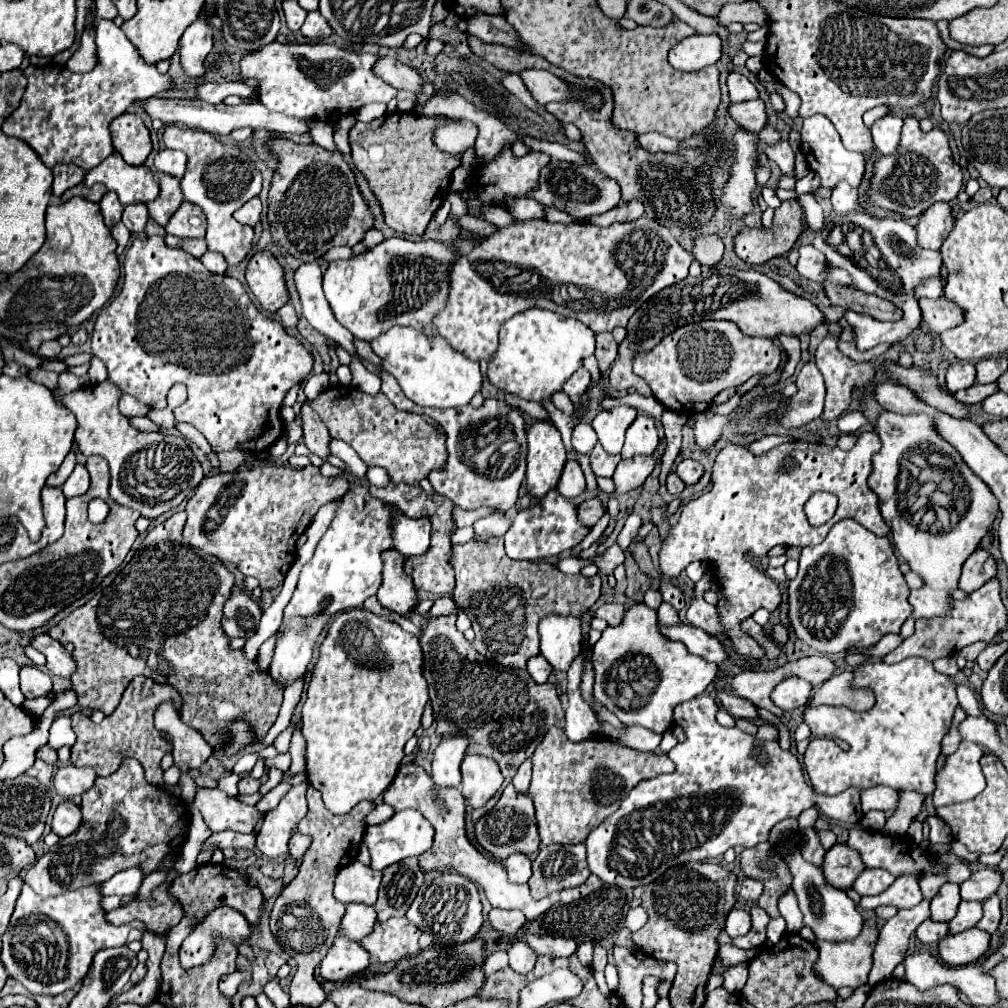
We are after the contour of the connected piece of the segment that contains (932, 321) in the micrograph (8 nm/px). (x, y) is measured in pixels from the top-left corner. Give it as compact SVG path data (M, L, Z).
M946 297L940 299L920 299L922 319L928 325L928 329L936 335L940 335L946 329L952 329L964 321L964 311Z

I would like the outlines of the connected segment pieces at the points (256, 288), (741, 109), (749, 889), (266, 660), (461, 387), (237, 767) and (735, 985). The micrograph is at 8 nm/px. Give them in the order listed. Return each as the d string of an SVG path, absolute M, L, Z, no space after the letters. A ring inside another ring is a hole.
M258 251L246 269L246 281L260 305L276 313L288 303L288 289L284 281L284 269L270 251Z
M760 99L732 103L728 107L728 113L738 123L738 127L750 133L758 133L766 125L766 109Z
M746 877L744 883L742 883L742 889L740 889L740 895L748 901L758 901L758 897L762 895L762 883L756 881L756 879Z
M272 635L270 639L266 639L260 647L260 653L258 653L258 665L262 669L268 669L270 665L270 659L272 659L272 653L274 653L274 647L276 647L276 635Z
M396 325L396 327L388 329L386 333L378 335L376 339L372 339L372 351L382 359L382 367L388 369L388 373L392 373L396 377L402 391L416 405L422 405L422 407L462 407L462 405L470 403L470 399L474 397L476 391L480 391L482 375L480 375L478 363L464 357L462 353L458 353L442 335L434 335L432 339L426 339L426 335L418 329Z
M256 752L253 754L244 755L234 765L232 771L235 773L243 773L246 771L251 771L255 762L258 760L258 758L261 757L262 752Z
M716 961L712 971L724 975L724 989L726 989L728 993L740 993L740 991L742 991L742 985L746 983L746 977L748 977L746 965L742 965L742 963L724 969L724 967L720 967L720 963Z

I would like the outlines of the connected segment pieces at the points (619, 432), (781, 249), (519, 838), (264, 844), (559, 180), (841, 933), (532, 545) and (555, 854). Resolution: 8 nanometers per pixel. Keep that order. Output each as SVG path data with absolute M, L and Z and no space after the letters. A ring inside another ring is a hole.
M612 407L608 411L600 411L592 427L598 433L598 443L604 447L608 455L618 455L622 445L624 445L624 433L630 427L630 423L636 419L636 409L634 407Z
M796 199L782 201L774 211L772 227L744 227L734 237L734 251L746 263L766 263L772 257L788 253L794 247L806 223L802 219L802 207Z
M508 785L502 791L502 797L498 799L496 807L490 809L486 815L482 815L478 819L478 823L474 825L474 835L476 835L476 841L490 855L494 855L498 861L506 859L512 853L524 853L524 855L528 855L528 853L538 851L540 837L538 837L538 827L536 827L532 797L524 795L524 793L518 793L514 789L514 785Z
M308 783L294 785L280 801L280 805L266 813L264 825L260 833L256 835L256 847L268 855L268 857L278 857L286 855L288 857L288 841L292 837L292 827L304 819L308 813L306 805L306 789Z
M552 159L544 169L540 169L538 187L528 193L530 199L544 203L548 207L556 207L574 219L588 219L598 213L606 213L620 203L620 187L616 181L606 177L592 165L574 165L568 161Z
M798 847L786 851L782 857L784 857L782 861L788 865L788 869L792 873L792 889L798 899L798 905L802 909L804 923L814 931L816 939L820 939L820 941L850 941L850 939L854 939L860 933L860 927L864 925L862 915L854 907L854 901L844 891L832 887L824 879L822 869L808 863L802 857Z
M554 489L548 491L542 501L536 505L536 515L532 513L518 513L512 527L504 535L506 555L516 561L536 561L536 559L548 559L558 557L560 553L576 547L586 535L590 527L586 527L578 519L578 505L574 505L570 499L564 499Z
M548 845L540 849L532 863L532 877L528 881L536 899L548 897L552 891L582 885L590 871L586 865L584 845Z

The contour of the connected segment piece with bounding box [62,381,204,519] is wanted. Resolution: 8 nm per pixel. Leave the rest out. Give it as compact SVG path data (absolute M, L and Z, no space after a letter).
M104 381L64 395L62 403L78 419L74 439L82 455L102 455L108 461L112 499L118 505L136 509L142 517L154 519L188 499L204 479L204 473L184 437L162 431L138 431L132 427L130 421L118 411L120 395L122 391L116 385Z

